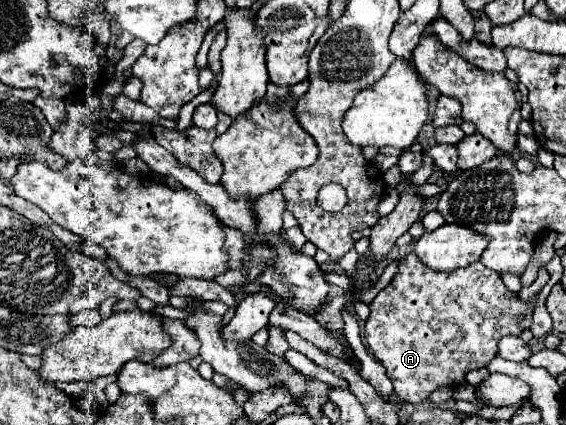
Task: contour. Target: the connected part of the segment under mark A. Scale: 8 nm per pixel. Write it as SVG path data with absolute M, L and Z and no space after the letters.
M410 252L392 282L376 296L370 304L370 316L366 320L366 342L374 358L386 368L388 378L394 384L394 394L400 402L420 404L428 396L442 388L458 388L466 382L466 374L488 366L488 362L498 354L498 342L504 336L520 336L532 326L534 306L528 306L514 292L510 292L500 276L488 270L482 262L474 262L468 268L458 268L454 272L428 270L414 252Z

